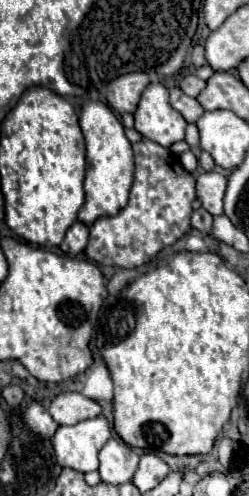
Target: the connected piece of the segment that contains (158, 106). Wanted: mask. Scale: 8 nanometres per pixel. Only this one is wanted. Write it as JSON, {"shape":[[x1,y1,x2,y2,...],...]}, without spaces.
{"shape":[[162,84,146,86,138,110,134,112,134,120,134,128,144,138,164,148,178,140,184,140,184,116,178,110,172,110,172,106,168,104,168,90]]}

